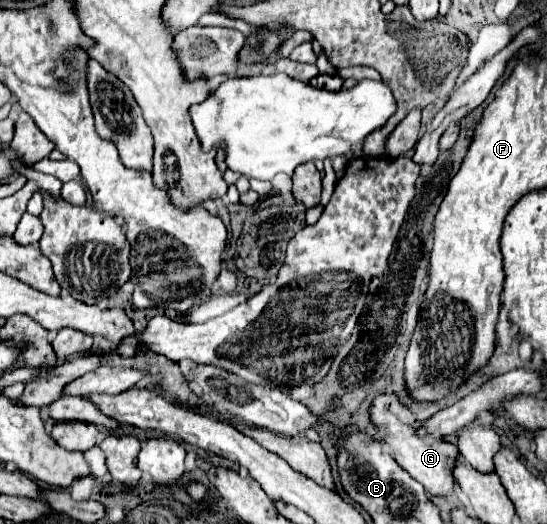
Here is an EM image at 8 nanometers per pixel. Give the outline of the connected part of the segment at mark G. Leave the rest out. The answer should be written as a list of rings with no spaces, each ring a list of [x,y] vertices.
[[[392,392],[378,394],[370,406],[370,420],[374,422],[374,426],[378,430],[384,428],[382,442],[390,446],[394,460],[404,470],[408,470],[410,476],[414,476],[426,488],[426,492],[430,492],[434,496],[448,496],[454,492],[452,466],[458,458],[456,446],[446,442],[444,438],[420,438],[420,436],[416,436],[416,430],[422,426],[422,422],[416,418],[416,414],[410,408],[406,408],[400,402],[398,394],[392,394]]]

